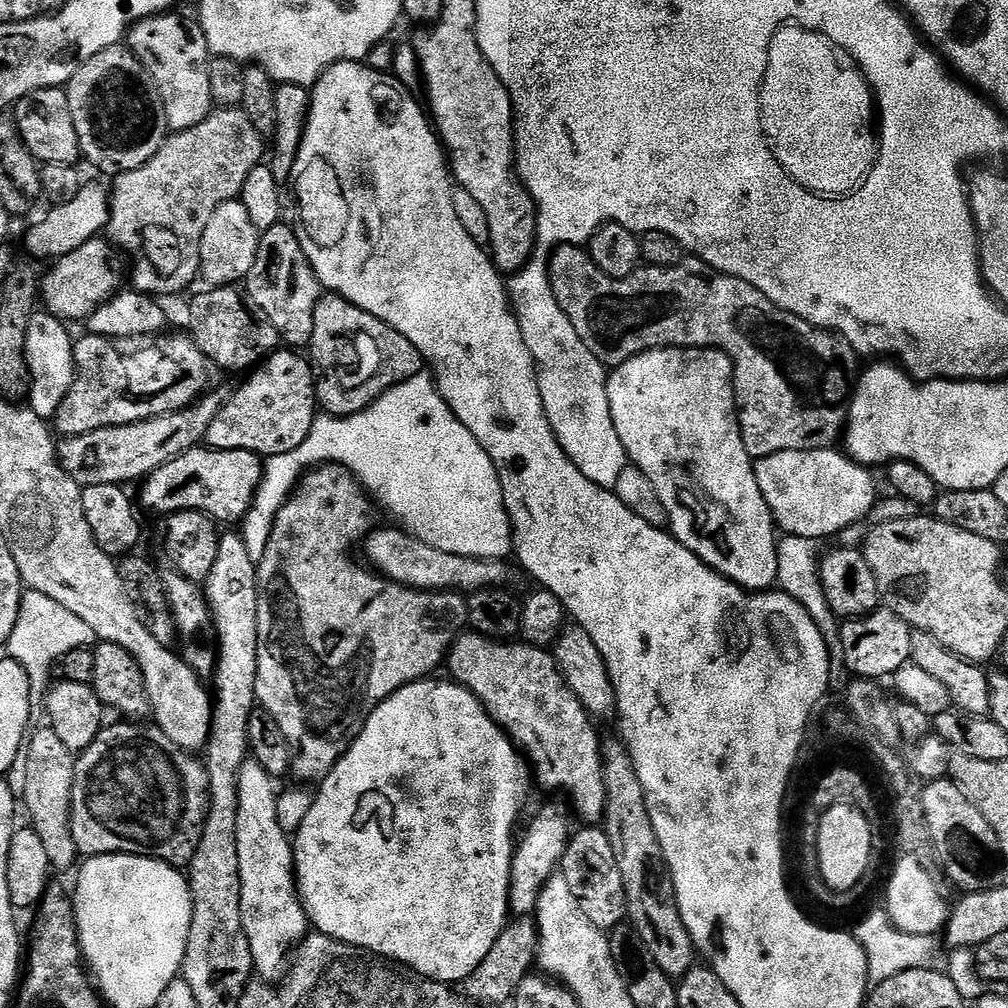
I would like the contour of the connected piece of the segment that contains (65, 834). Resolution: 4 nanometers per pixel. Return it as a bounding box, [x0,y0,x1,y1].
[22,726,78,869]

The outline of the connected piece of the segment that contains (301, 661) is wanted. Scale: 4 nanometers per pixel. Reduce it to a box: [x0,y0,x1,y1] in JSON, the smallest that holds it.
[256,464,468,782]

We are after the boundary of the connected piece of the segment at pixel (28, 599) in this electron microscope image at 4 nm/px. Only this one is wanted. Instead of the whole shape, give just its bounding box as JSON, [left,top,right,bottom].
[6,591,97,706]

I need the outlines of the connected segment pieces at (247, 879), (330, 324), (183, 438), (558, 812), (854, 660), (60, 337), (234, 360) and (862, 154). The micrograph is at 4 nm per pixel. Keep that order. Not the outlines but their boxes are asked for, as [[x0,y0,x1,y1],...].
[[238,759,310,982],[311,294,426,416],[58,390,225,489],[508,804,574,918],[840,607,914,682],[24,310,76,421],[187,286,282,373],[760,26,878,198]]

